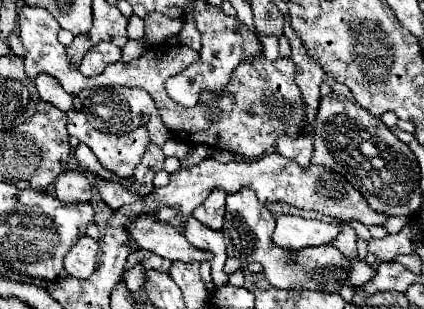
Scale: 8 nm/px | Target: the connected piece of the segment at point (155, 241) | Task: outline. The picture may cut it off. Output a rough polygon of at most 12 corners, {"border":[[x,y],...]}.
{"border":[[139,217],[131,237],[169,261],[203,263],[199,251],[169,223]]}

